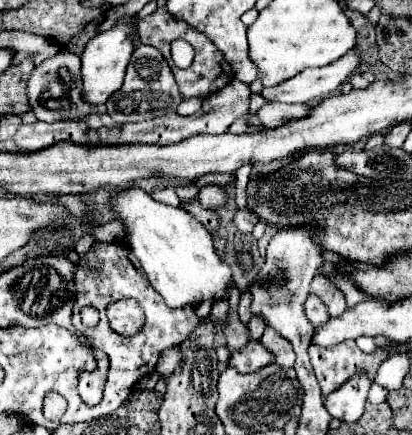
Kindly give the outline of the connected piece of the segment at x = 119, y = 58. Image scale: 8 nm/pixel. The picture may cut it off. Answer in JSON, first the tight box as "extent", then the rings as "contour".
{"extent":[82,17,136,105],"contour":[[[134,17],[130,19],[120,19],[118,25],[110,31],[104,31],[104,33],[98,33],[96,37],[92,37],[84,51],[82,51],[82,99],[88,103],[88,105],[102,105],[106,103],[106,99],[118,91],[122,87],[122,81],[124,81],[124,71],[126,71],[126,65],[128,65],[128,59],[134,51],[134,43],[130,41],[130,29],[128,29],[128,23],[136,23]]]}

